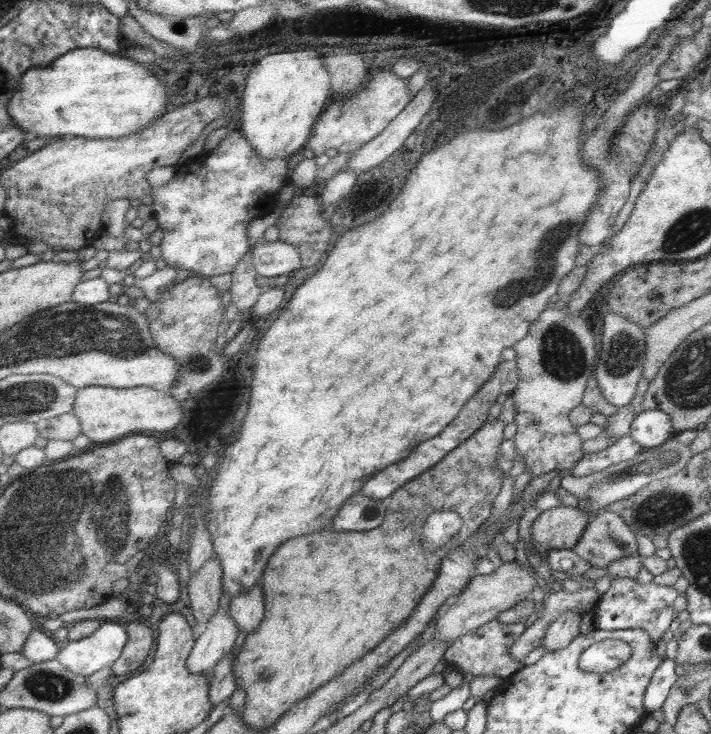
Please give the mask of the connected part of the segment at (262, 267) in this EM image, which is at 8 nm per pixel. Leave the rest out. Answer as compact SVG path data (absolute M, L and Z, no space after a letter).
M261 239L253 243L250 250L253 268L259 276L287 276L292 270L300 268L297 249L288 242L279 239L269 242Z

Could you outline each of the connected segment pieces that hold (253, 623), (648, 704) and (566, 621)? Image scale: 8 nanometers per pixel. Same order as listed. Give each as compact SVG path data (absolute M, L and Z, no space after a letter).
M261 577L257 583L243 594L231 597L229 603L228 617L235 623L235 626L245 635L253 632L261 622L265 608L263 602Z
M663 658L659 666L653 671L643 693L642 703L645 713L650 714L661 709L671 685L677 677L677 667L674 659Z
M566 610L548 624L542 644L547 651L553 652L565 648L577 635L579 635L579 610Z

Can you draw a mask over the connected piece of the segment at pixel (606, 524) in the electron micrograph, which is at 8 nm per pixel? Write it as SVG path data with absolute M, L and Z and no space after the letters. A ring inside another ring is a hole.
M600 511L594 514L591 522L583 529L577 544L572 549L577 556L590 564L590 568L606 570L613 560L637 553L638 546L632 528L612 511Z

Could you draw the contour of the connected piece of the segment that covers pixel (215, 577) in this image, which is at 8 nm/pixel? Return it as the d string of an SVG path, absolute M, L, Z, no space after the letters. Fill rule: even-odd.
M216 556L205 561L197 573L191 573L188 580L188 597L190 611L195 619L195 625L191 627L196 639L207 626L207 621L218 610L219 597L222 593L221 566Z

